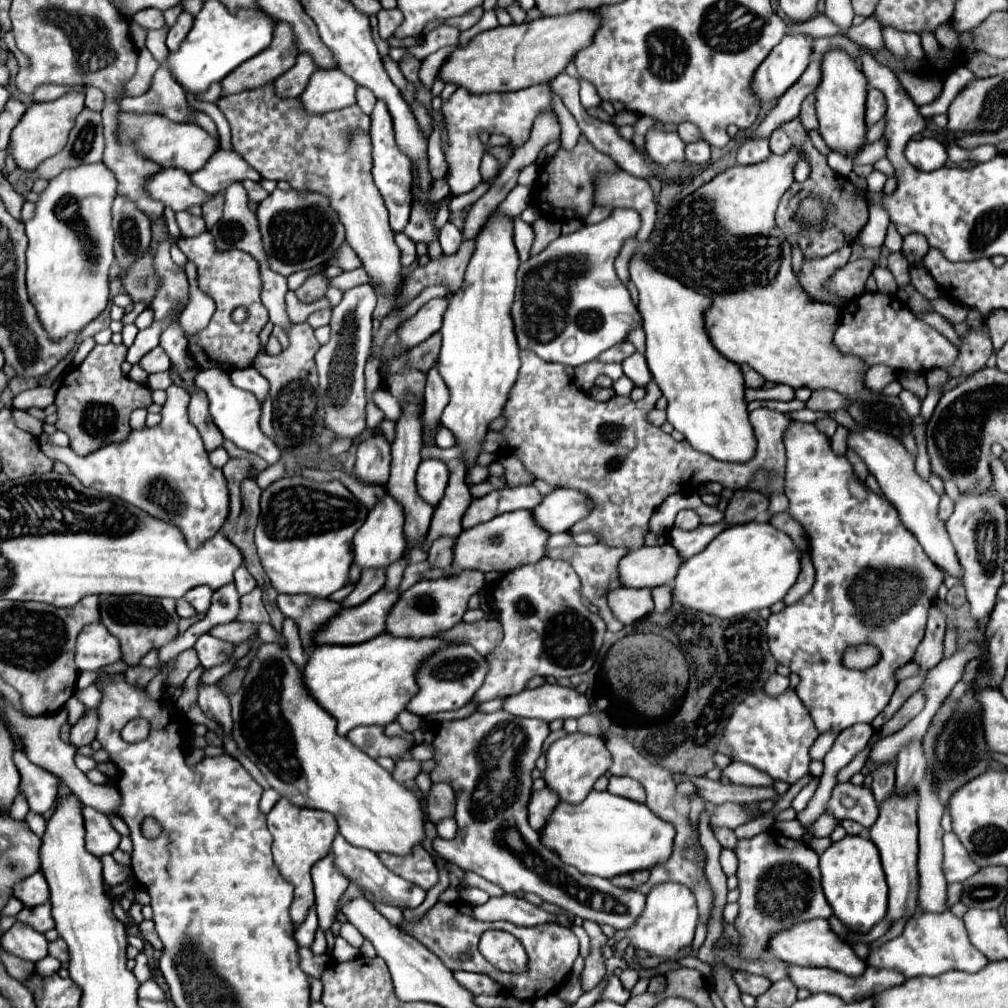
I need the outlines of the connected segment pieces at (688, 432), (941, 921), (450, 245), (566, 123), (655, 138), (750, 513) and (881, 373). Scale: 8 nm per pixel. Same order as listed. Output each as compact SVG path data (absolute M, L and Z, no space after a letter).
M631 258L629 264L631 280L635 282L639 290L639 312L643 316L643 330L647 334L647 366L653 374L653 380L659 384L663 396L667 398L667 422L679 430L685 440L699 452L707 452L717 460L723 462L749 462L755 456L757 440L753 434L753 428L747 418L747 400L745 400L745 380L743 372L737 364L723 358L713 344L709 342L709 336L703 328L703 312L705 306L709 306L709 298L703 294L689 290L687 286L681 286L675 278L669 278L667 274L661 274L659 270L653 270L643 258Z
M949 910L945 914L915 914L907 920L901 936L885 942L877 950L869 950L865 960L873 968L897 970L905 978L913 976L939 976L949 970L979 972L987 966L987 958L969 942L965 934L963 920L953 916Z
M447 222L443 228L441 228L441 232L439 232L439 242L441 242L441 248L443 248L443 254L455 254L457 250L459 250L459 246L461 246L461 242L463 242L463 232L455 226L455 224L451 224L451 222Z
M551 92L551 96L553 96L553 110L561 124L561 144L563 144L563 148L573 148L577 144L581 130L579 130L575 118L569 114L569 110L563 106L561 98L555 92Z
M649 130L645 150L655 162L667 164L667 162L673 162L673 160L683 160L685 142L677 136L677 132Z
M735 490L733 498L727 504L725 518L729 524L747 524L763 516L769 508L769 498L761 492Z
M871 366L865 374L865 386L873 392L881 392L881 388L885 388L895 378L895 370L889 370L887 366Z

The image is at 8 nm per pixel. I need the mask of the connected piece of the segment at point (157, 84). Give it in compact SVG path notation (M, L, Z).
M159 68L155 72L153 84L143 96L121 98L119 106L121 106L121 110L127 110L127 112L133 110L133 112L163 114L173 122L193 122L193 124L201 126L205 132L209 132L211 136L217 136L215 122L205 112L195 110L187 102L185 90L181 90L181 86L177 82L173 82L169 70L165 70L165 68Z

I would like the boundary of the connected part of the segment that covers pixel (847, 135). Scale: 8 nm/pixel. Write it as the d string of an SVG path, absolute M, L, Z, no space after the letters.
M843 48L827 50L821 58L821 82L815 90L815 110L819 120L819 132L831 150L853 156L865 142L865 96L867 80L859 72L855 60Z

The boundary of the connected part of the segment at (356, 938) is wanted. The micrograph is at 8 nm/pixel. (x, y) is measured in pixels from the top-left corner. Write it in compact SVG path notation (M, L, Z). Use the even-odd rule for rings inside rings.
M343 924L341 926L341 936L351 944L351 946L355 946L355 948L359 948L361 944L363 944L363 934L357 930L357 928L353 928L351 924Z

